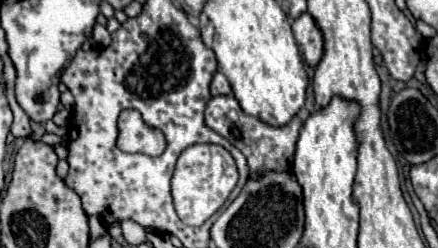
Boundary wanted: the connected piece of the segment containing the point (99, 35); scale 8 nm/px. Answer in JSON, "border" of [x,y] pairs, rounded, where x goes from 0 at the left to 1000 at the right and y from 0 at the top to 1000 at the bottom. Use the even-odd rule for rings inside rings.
{"border":[[[219,101],[210,149],[215,149],[215,165],[219,165],[228,190],[247,190],[251,165],[256,165],[256,141],[247,133],[247,117],[242,117],[237,101]]]}

